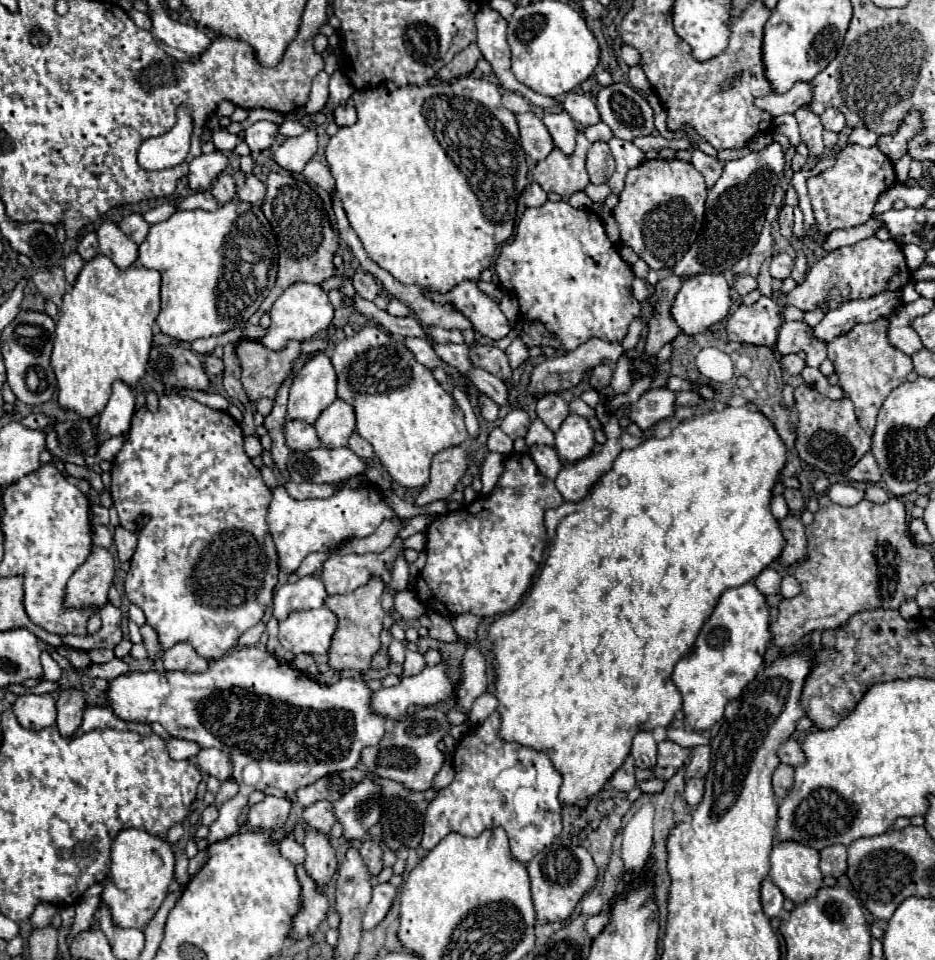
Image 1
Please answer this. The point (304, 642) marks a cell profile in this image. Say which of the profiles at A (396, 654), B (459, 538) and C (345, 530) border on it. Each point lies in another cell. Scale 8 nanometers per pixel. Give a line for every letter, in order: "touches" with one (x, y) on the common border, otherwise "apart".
A: apart
B: apart
C: apart

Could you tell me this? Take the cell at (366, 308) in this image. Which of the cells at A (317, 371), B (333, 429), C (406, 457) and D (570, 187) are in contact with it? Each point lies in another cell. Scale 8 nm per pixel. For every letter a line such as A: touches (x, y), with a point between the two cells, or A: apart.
A: apart
B: apart
C: touches (386, 330)
D: apart

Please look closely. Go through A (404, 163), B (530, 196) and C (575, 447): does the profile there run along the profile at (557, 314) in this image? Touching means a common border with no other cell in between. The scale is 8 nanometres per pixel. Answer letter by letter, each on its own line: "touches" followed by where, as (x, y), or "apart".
A: touches (506, 240)
B: touches (536, 206)
C: apart

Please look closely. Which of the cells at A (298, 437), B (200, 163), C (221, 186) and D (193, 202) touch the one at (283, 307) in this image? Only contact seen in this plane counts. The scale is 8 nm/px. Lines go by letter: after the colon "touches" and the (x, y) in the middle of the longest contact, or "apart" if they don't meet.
A: apart
B: apart
C: apart
D: apart

